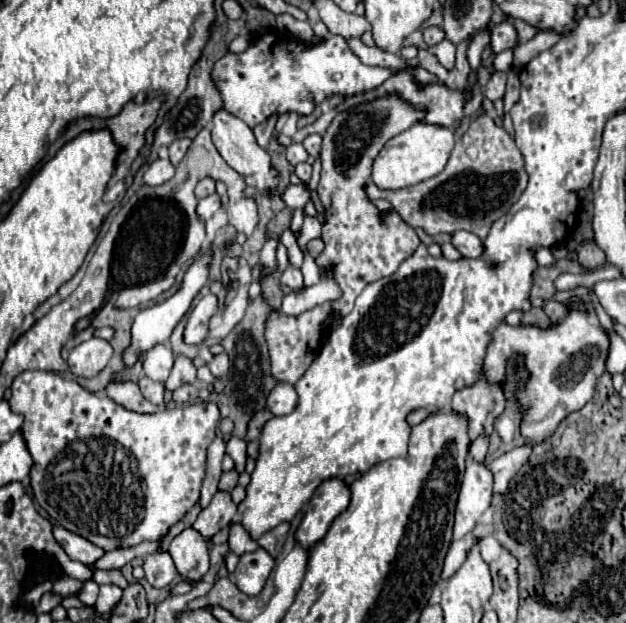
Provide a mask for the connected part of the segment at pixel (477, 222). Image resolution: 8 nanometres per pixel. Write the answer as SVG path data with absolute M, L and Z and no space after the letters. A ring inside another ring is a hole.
M486 113L478 115L468 131L456 141L456 147L444 167L442 173L438 173L432 179L426 179L422 183L416 183L412 187L406 189L396 189L396 191L388 191L388 189L378 189L372 181L366 183L366 193L372 199L388 199L394 207L394 211L398 211L398 215L414 229L424 229L428 235L438 235L438 233L452 233L458 229L466 229L470 233L476 233L480 239L486 237L490 225L500 219L522 195L524 187L528 183L528 175L524 171L524 161L522 161L522 153L516 147L514 139L508 135L508 131L504 127L498 127L494 123L494 119Z

